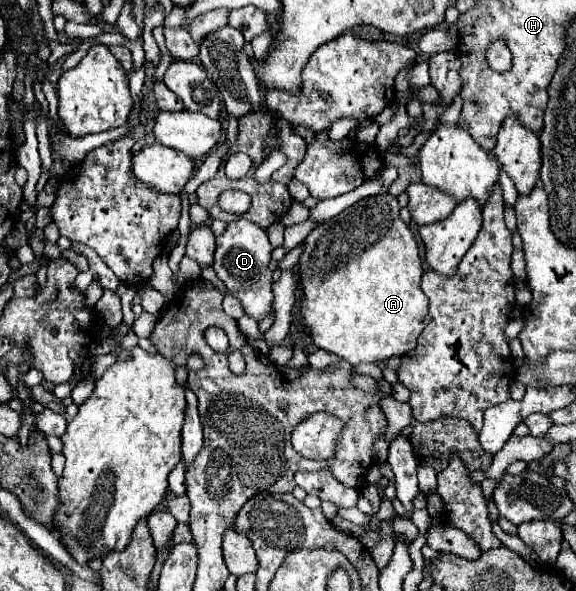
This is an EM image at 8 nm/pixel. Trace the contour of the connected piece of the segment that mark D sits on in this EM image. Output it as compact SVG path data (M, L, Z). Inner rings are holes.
M237 219L233 223L227 225L225 233L221 233L217 237L217 251L215 251L215 261L213 261L213 269L217 273L217 277L225 283L227 291L237 297L245 309L245 315L263 321L265 317L269 317L269 313L273 311L273 271L269 267L271 263L271 251L273 245L267 239L265 229L261 229L259 225L247 221L247 219Z

